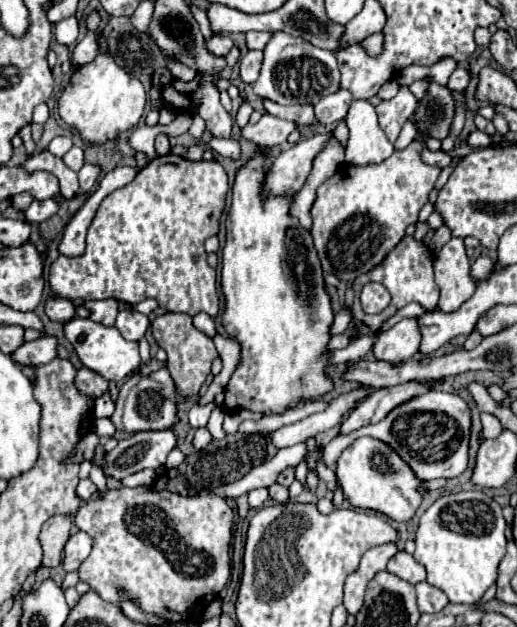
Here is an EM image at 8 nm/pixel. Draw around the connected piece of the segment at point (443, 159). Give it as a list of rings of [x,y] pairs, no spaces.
[[[428,149],[422,151],[422,159],[424,159],[428,165],[438,165],[438,167],[446,167],[446,165],[450,165],[450,161],[452,161],[452,157],[450,157],[448,153],[444,153],[444,151],[432,153],[432,151],[428,151]]]

